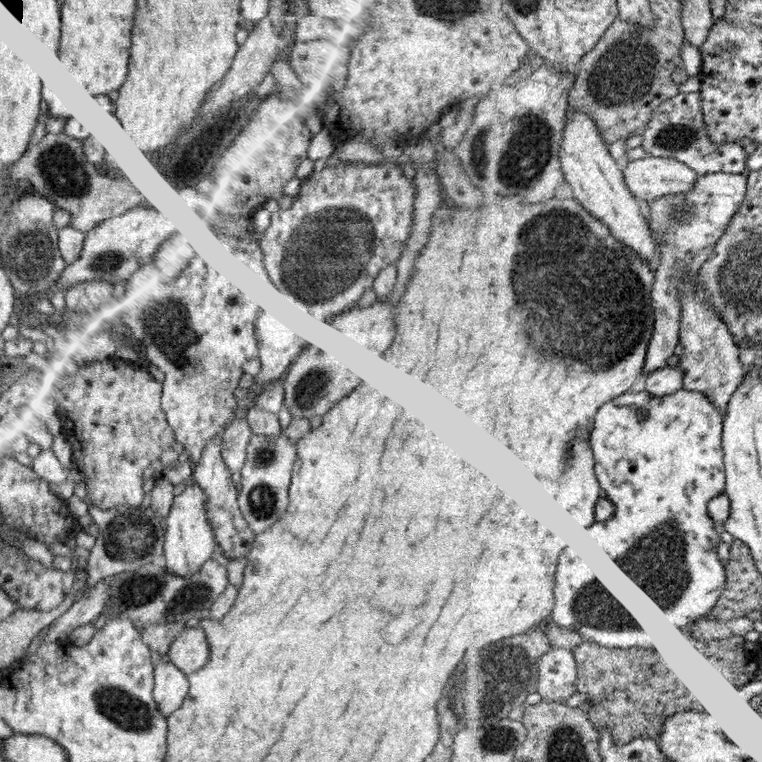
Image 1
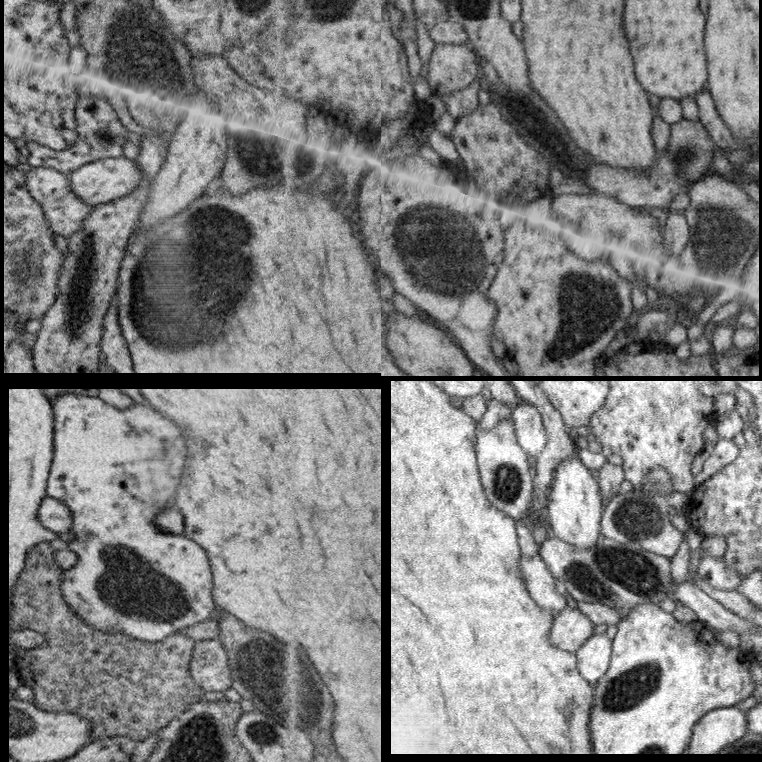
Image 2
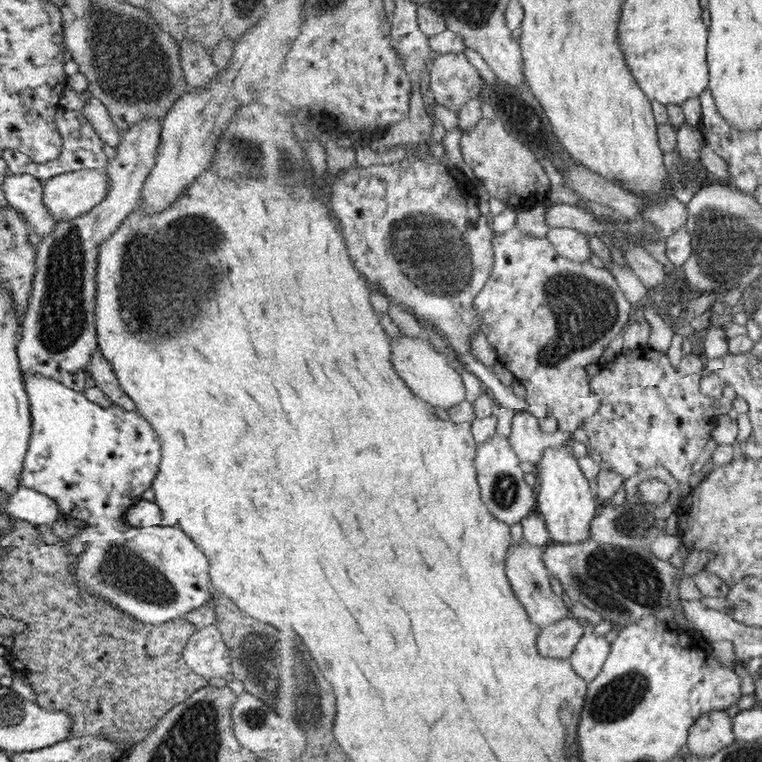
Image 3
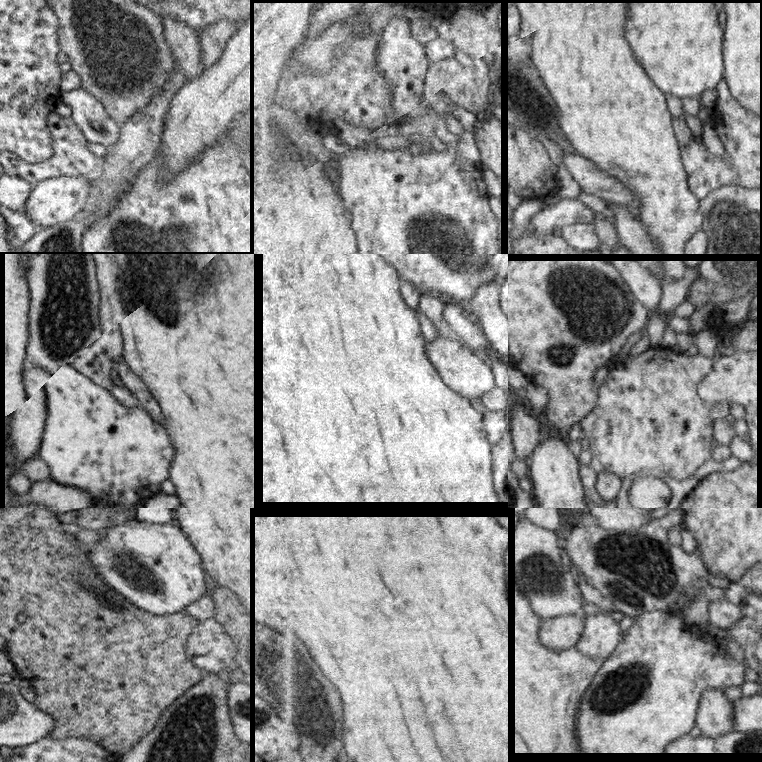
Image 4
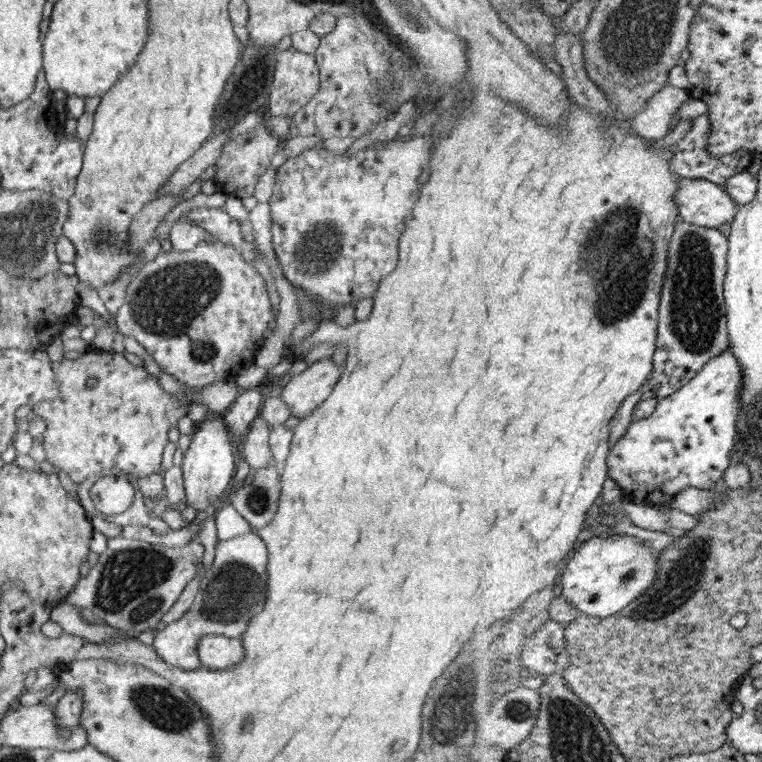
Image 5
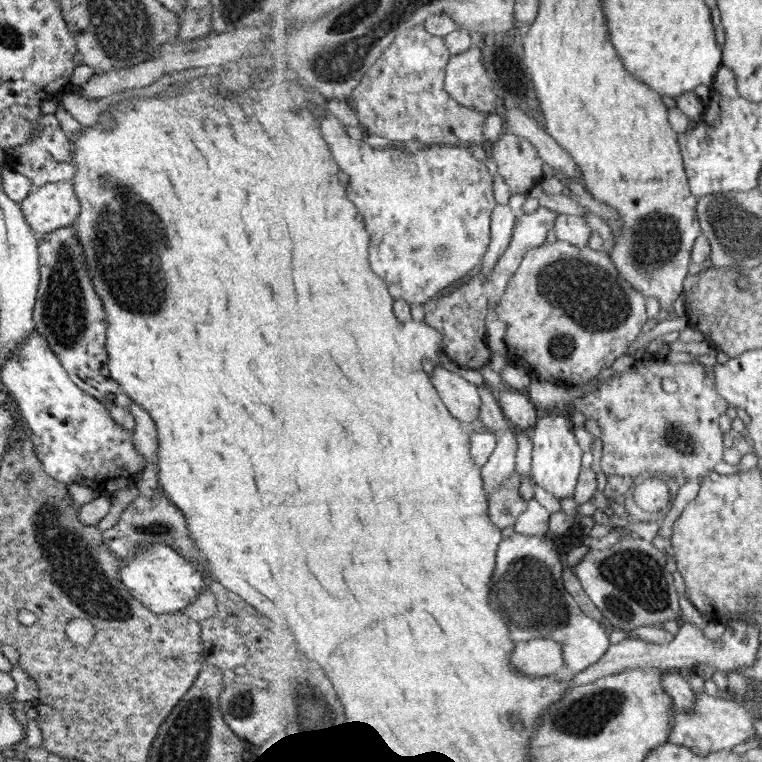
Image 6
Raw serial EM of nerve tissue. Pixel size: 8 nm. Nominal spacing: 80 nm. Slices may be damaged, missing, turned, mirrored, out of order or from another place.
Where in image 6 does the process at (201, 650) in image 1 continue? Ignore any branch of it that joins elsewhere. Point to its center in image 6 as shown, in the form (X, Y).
(543, 657)

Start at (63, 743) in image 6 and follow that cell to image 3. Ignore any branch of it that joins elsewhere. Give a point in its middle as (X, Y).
(115, 677)

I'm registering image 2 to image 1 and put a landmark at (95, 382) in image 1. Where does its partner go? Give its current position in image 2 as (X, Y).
(659, 368)

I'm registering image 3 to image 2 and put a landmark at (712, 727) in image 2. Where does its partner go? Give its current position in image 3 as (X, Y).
(705, 732)

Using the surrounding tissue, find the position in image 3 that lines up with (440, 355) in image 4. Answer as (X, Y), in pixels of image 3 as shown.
(415, 369)

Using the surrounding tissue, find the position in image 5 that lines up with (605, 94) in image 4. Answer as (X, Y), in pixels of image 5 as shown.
(162, 97)

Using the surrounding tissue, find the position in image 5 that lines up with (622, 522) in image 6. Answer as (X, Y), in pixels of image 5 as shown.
(139, 522)

